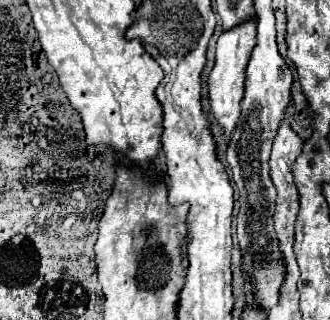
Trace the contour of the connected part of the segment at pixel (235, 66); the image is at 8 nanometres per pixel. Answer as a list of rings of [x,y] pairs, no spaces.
[[[246,20],[244,24],[236,24],[234,28],[220,34],[216,42],[216,64],[208,78],[210,88],[210,108],[216,118],[216,122],[224,128],[226,138],[232,136],[232,130],[240,118],[240,100],[244,92],[244,80],[246,80],[246,66],[252,56],[256,44],[256,24],[254,20]]]

